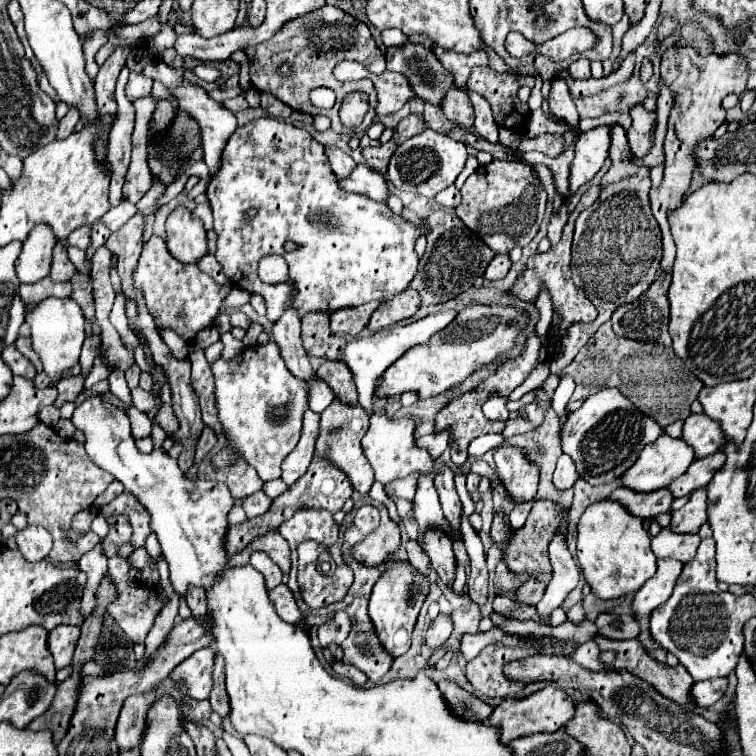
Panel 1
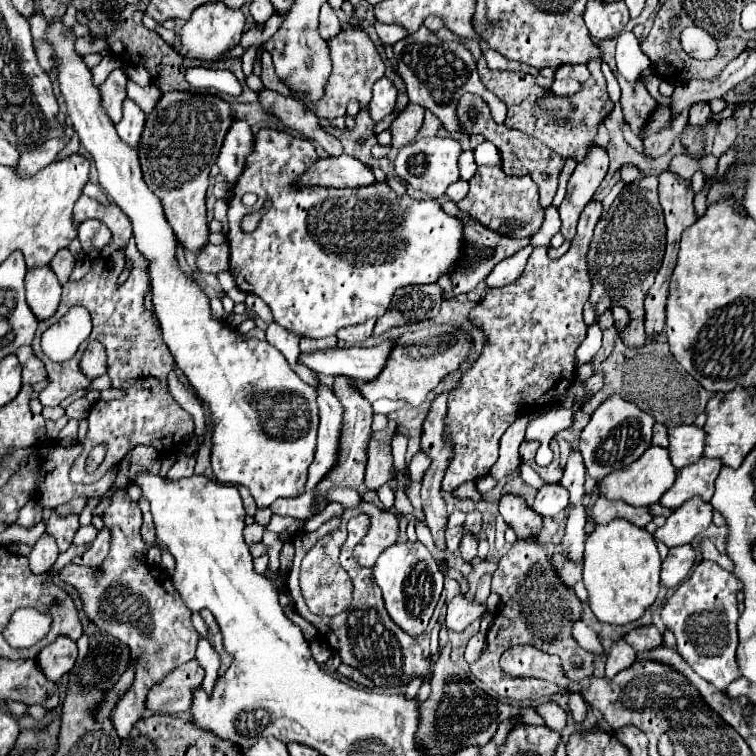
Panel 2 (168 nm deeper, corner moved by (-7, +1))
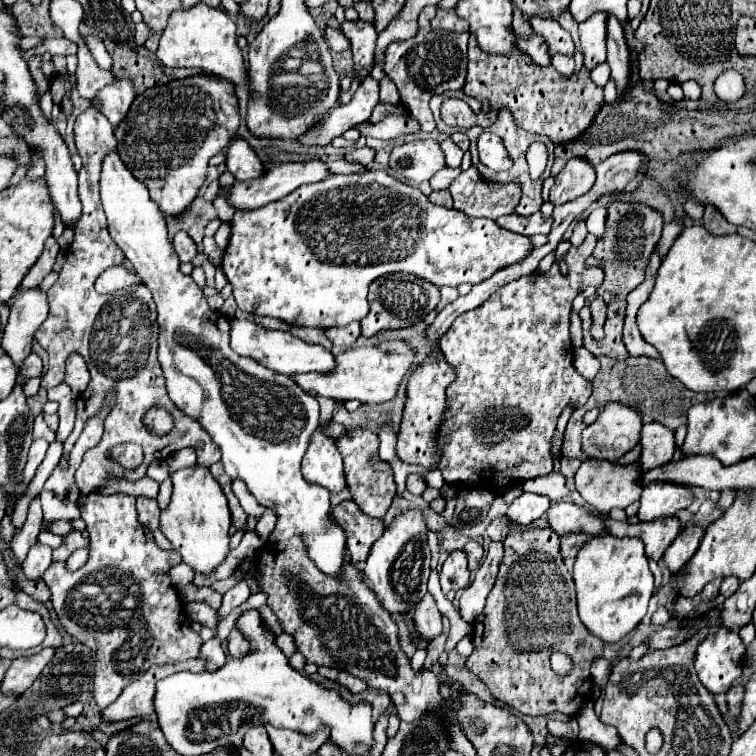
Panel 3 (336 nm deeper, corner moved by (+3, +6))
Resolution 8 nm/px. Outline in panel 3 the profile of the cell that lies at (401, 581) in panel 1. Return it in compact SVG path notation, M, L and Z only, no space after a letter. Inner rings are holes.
M406 512L392 520L384 534L374 542L370 556L364 564L368 586L376 592L380 604L392 616L412 616L416 604L426 596L430 574L430 550L426 544L426 524L420 512Z

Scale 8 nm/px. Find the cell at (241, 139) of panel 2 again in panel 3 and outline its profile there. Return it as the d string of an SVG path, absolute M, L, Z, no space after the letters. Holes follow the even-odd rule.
M234 136L226 148L226 170L236 176L236 180L252 180L264 174L262 162L252 150L252 146L242 138Z

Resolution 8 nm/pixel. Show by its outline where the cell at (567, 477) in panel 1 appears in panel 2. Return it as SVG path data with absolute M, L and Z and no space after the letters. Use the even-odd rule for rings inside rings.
M556 483L544 485L534 499L534 513L538 513L540 517L554 517L558 513L562 513L568 505L568 491Z

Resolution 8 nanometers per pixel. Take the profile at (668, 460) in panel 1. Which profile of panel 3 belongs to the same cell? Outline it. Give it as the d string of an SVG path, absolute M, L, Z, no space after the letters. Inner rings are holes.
M584 460L580 470L576 472L576 490L582 494L582 498L598 512L610 512L612 508L626 508L632 502L640 500L644 484L640 484L640 476L644 470L640 468L640 462L632 464L618 464L610 460Z

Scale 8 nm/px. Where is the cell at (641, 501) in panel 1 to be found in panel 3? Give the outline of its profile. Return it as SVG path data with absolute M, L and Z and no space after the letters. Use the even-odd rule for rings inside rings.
M554 502L548 508L548 518L550 528L560 536L568 532L586 532L590 536L598 536L606 528L606 514L590 512L574 502Z

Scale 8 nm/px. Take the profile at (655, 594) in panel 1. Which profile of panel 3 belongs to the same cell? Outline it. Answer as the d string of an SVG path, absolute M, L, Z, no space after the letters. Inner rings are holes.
M688 526L684 528L678 538L668 546L668 550L662 556L662 564L672 572L680 572L680 568L694 556L694 552L698 550L700 538L702 538L704 530L700 526Z

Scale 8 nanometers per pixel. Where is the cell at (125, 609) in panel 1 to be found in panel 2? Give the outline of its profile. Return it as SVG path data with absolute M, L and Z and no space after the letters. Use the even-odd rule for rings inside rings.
M116 489L112 493L112 503L102 517L106 529L112 533L110 553L98 567L102 575L96 577L96 569L70 563L60 571L60 579L78 591L86 617L100 631L114 635L130 649L130 663L134 663L134 683L110 715L118 737L124 739L146 711L144 703L150 687L178 665L194 659L198 633L190 621L192 611L178 597L170 575L146 561L150 545L146 545L140 535L142 511L138 503L128 497L126 489Z

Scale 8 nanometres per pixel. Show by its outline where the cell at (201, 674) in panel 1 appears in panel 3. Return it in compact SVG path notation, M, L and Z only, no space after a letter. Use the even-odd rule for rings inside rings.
M186 660L184 664L168 664L168 666L156 666L150 668L140 680L132 682L124 688L124 692L118 696L114 704L104 708L102 720L114 722L114 720L128 720L128 718L148 718L154 714L154 692L156 682L178 672L178 670L190 670L190 672L206 672L206 664L202 660Z

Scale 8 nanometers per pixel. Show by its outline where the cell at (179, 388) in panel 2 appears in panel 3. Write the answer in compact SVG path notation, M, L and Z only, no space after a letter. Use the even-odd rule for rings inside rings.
M182 448L176 454L172 454L166 462L170 466L170 472L176 472L180 468L190 468L196 464L196 450L194 448Z

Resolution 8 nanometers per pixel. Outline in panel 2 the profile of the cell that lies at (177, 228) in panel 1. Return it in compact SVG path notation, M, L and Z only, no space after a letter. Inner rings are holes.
M206 91L162 93L154 111L146 117L138 143L138 157L148 187L162 199L166 219L180 245L198 251L208 241L206 189L210 167L216 163L224 137L234 123L234 109L218 95Z

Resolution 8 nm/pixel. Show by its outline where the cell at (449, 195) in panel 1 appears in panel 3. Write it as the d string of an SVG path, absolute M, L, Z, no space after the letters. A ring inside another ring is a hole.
M444 168L444 170L440 170L438 174L432 176L430 184L432 184L434 190L446 190L458 174L460 174L460 168L454 168L454 170L452 168Z

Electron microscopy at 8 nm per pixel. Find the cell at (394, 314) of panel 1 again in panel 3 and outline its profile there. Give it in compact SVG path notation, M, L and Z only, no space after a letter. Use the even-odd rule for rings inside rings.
M390 274L370 284L368 300L370 300L370 312L360 322L362 336L374 336L376 332L388 328L406 328L424 320L426 314L434 310L436 304L440 302L440 290L434 284L428 284L426 280L420 280L418 276L412 274Z

